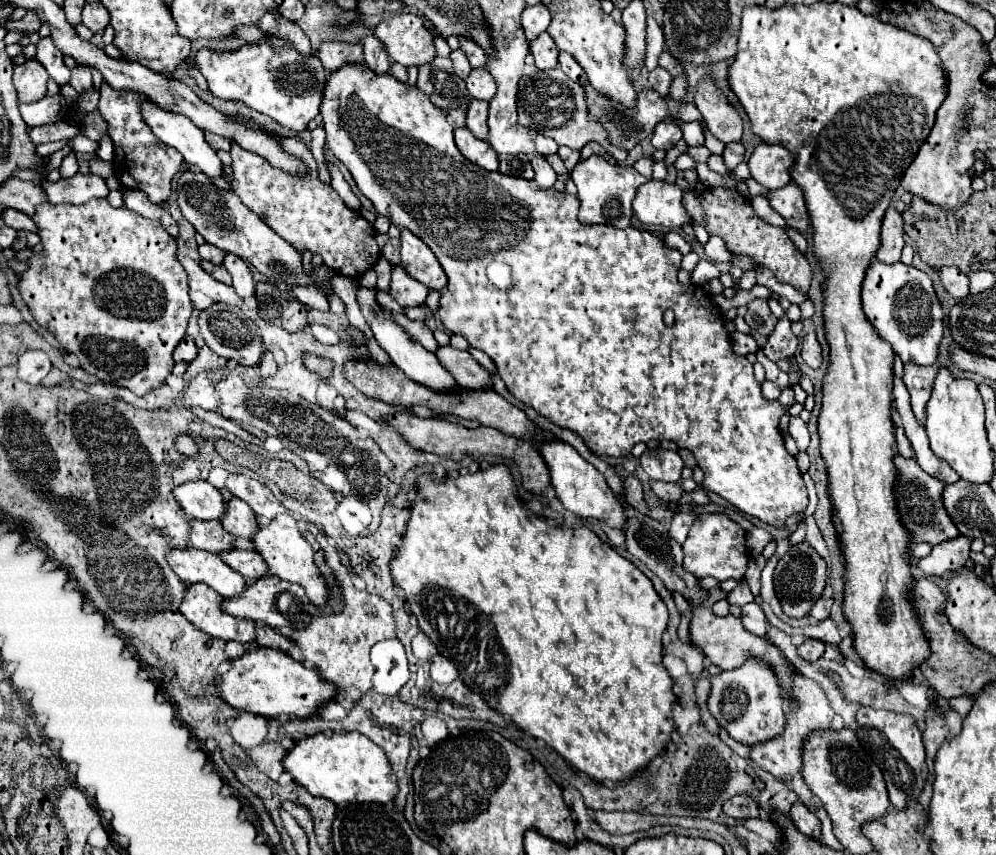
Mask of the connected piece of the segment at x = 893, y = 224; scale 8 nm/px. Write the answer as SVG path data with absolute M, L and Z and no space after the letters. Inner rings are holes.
M889 207L885 213L885 221L881 225L881 251L877 259L883 263L897 263L901 259L901 251L905 247L903 241L903 217L895 207Z

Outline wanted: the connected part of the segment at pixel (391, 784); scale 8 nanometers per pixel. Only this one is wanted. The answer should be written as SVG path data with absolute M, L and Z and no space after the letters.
M359 731L349 733L315 733L295 741L295 745L283 757L283 769L293 775L293 779L303 785L313 797L325 797L333 803L389 803L397 795L397 779L389 769L389 761L381 747L377 747L371 739L361 735Z

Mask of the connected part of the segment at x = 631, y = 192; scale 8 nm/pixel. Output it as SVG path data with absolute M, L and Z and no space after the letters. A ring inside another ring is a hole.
M591 155L589 159L579 161L575 165L575 169L571 171L571 179L575 181L575 185L579 189L579 195L577 195L581 201L579 221L585 225L609 223L619 229L625 229L631 225L631 217L633 217L631 201L635 197L637 187L647 181L631 165L621 165L621 163L611 165L601 155Z

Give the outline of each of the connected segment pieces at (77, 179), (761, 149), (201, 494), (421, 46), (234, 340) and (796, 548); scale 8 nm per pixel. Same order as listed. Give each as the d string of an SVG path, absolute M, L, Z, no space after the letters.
M75 173L69 179L59 179L59 181L41 181L41 189L47 195L47 201L53 205L59 203L69 203L69 205L81 205L87 203L95 197L107 197L109 187L105 181L97 175L81 175Z
M767 143L757 145L747 161L751 177L767 189L781 189L791 181L789 177L791 163L793 155L783 145Z
M207 481L183 483L173 495L189 519L219 519L225 507L225 495Z
M399 13L383 19L375 27L375 35L383 41L391 61L405 67L419 67L435 57L433 35L423 25L423 19L413 13Z
M213 303L211 307L203 309L199 315L199 331L205 339L205 345L215 351L219 357L235 359L241 365L257 365L261 361L261 337L257 335L257 327L251 319L247 319L239 307L225 305L225 303Z
M807 541L793 545L775 567L775 591L783 611L791 617L805 617L809 609L815 605L815 601L821 597L825 579L827 579L827 565L823 557Z

